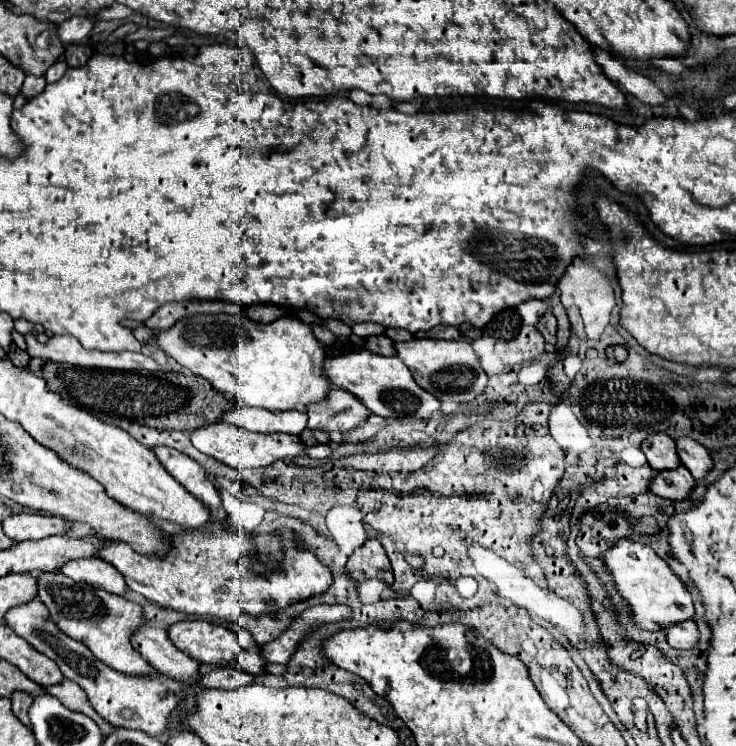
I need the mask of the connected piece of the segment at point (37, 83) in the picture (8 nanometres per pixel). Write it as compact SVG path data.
M26 76L26 80L21 88L21 93L25 97L34 97L44 90L46 86L46 78L38 78L38 76Z

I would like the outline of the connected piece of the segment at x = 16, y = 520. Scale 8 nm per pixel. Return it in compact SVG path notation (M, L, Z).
M12 514L2 520L4 534L14 542L24 540L40 540L60 532L70 532L70 524L58 516L42 516L42 514Z

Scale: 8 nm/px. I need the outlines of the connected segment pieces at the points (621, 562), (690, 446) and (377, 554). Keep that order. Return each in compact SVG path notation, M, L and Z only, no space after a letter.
M620 538L610 550L604 552L602 560L612 576L616 592L620 592L620 596L628 602L628 608L632 612L632 624L638 630L666 630L670 624L690 620L694 616L694 602L688 590L668 568L668 564L658 554L654 554L650 546L636 540Z
M680 436L674 440L676 442L676 452L678 452L678 458L682 460L682 464L690 470L690 474L700 480L706 476L706 472L712 468L712 458L710 458L710 452L698 444L694 438L688 438L688 436Z
M368 538L364 546L360 546L358 550L354 550L352 556L348 556L348 574L356 582L370 578L380 578L388 586L394 582L390 560L378 538Z

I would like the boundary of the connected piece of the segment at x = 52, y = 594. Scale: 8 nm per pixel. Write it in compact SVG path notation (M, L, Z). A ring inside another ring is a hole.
M40 572L36 576L38 580L38 598L46 604L50 610L50 618L54 624L68 634L70 638L84 642L92 654L108 664L110 668L132 674L132 676L146 676L156 672L132 646L130 646L130 634L142 624L142 610L138 604L110 594L106 590L98 590L86 584L78 584L64 576L62 572Z

